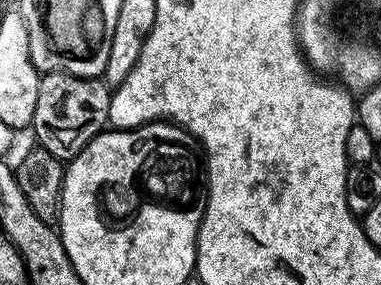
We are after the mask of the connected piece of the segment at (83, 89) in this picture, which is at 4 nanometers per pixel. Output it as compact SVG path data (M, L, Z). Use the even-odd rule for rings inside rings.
M69 72L43 73L30 125L30 132L36 135L35 143L62 162L74 159L98 133L109 127L112 93L113 89L103 79L94 76L75 76Z

